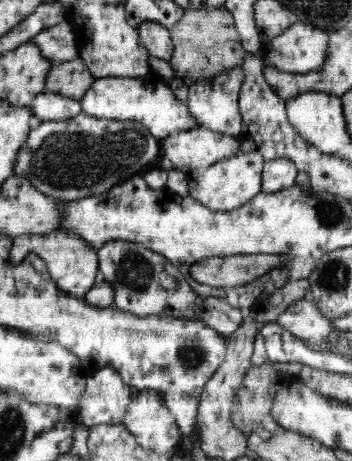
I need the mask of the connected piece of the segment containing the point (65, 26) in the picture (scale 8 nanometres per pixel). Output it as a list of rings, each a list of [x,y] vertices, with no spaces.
[[[65,18],[29,40],[39,48],[40,55],[53,63],[79,58],[78,44],[72,33],[70,22]]]

